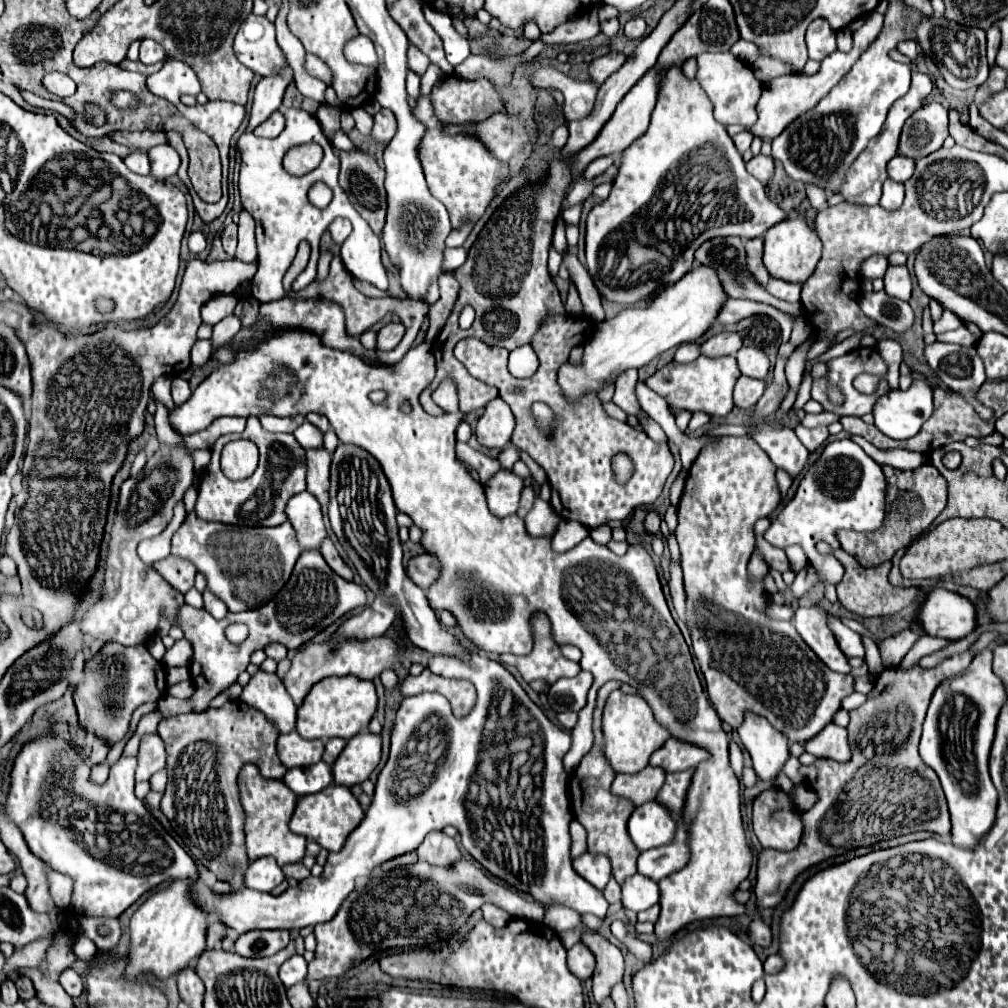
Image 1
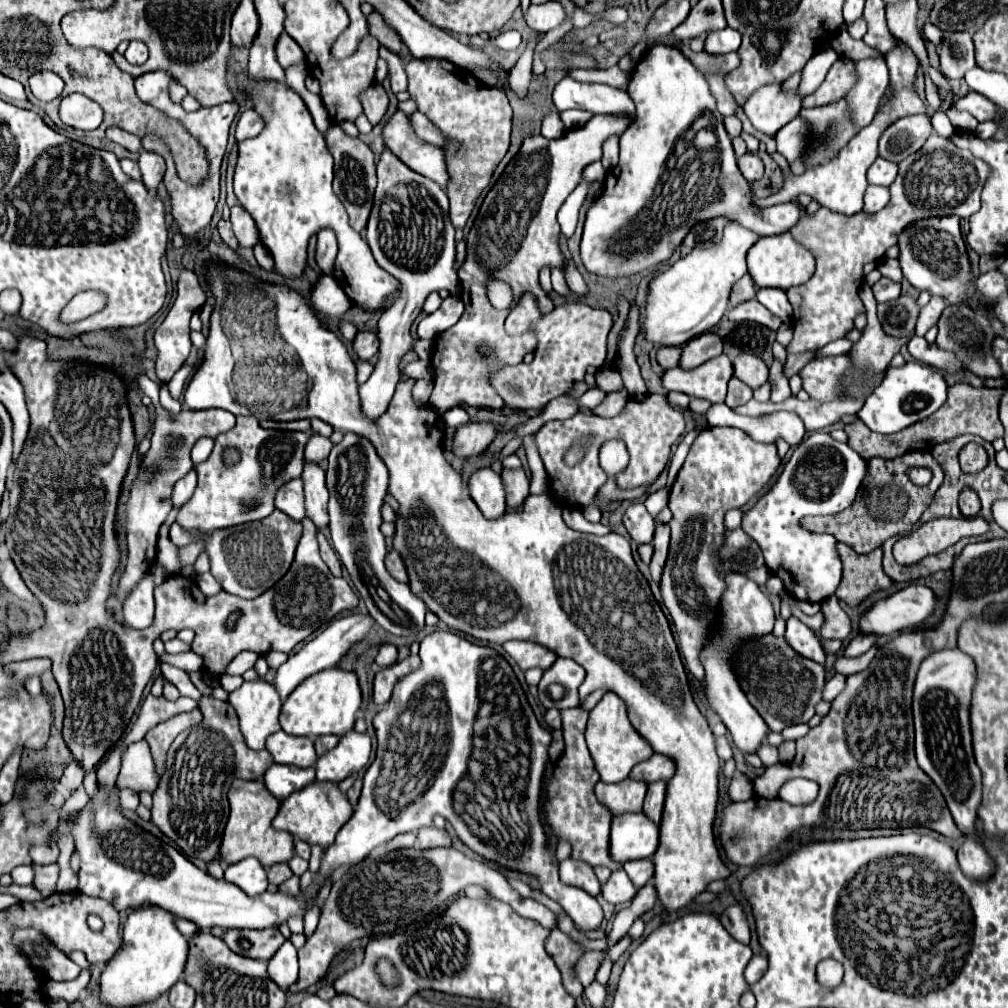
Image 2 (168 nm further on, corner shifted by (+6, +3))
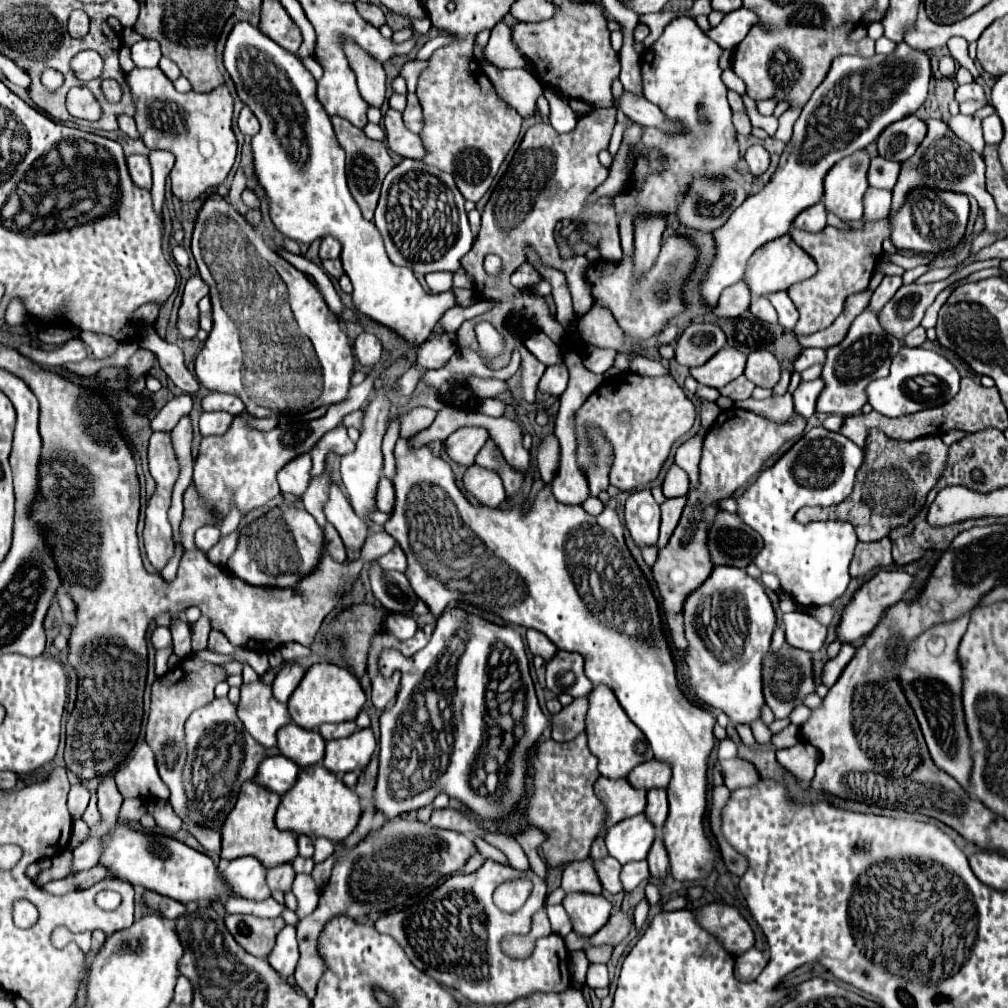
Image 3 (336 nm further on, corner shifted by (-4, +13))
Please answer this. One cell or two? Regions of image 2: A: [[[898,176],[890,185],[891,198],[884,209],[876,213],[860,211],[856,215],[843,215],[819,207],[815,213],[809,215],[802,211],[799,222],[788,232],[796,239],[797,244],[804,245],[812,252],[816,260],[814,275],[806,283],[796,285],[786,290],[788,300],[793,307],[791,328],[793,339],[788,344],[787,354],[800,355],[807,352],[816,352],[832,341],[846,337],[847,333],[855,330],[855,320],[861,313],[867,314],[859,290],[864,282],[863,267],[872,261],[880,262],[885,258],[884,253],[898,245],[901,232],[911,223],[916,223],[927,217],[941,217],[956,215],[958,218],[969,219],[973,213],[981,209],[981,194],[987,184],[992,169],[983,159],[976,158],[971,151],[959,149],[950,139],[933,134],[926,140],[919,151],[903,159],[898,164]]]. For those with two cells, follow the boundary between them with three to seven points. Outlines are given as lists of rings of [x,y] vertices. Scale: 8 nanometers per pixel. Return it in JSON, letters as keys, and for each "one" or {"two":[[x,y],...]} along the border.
{"A":"one"}

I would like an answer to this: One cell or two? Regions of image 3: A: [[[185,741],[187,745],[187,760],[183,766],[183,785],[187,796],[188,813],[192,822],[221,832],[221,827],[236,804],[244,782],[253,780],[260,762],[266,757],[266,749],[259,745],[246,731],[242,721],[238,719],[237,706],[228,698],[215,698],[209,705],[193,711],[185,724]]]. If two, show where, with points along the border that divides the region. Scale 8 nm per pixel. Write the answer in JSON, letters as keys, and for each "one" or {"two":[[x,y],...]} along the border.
{"A":"one"}

